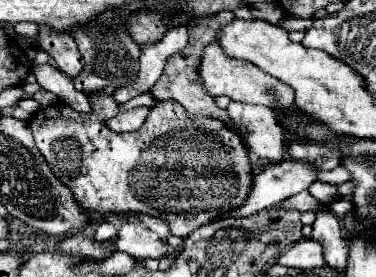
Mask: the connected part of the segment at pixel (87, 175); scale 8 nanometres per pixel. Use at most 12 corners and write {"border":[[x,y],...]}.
{"border":[[87,93],[27,121],[85,211],[145,213],[177,237],[247,199],[221,119],[159,101],[139,131]]}

